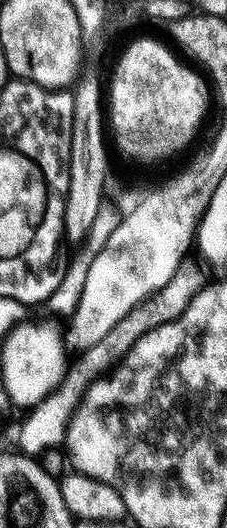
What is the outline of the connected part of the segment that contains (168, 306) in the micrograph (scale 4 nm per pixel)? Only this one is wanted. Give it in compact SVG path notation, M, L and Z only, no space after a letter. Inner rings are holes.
M180 267L173 275L173 279L169 279L169 283L165 283L165 287L161 287L161 291L148 297L128 317L121 319L121 323L117 323L117 327L113 327L113 331L109 331L109 335L105 335L105 339L101 339L101 343L82 352L76 363L74 360L67 372L63 374L63 382L44 401L40 401L28 412L31 414L24 419L23 426L19 429L20 446L18 448L24 454L40 455L39 453L46 454L48 451L58 450L55 448L58 445L60 448L66 442L67 428L83 398L87 396L87 390L104 374L115 369L140 339L149 335L154 329L180 317L185 311L185 307L189 307L189 303L193 303L193 299L203 288L205 279L202 279L197 270L187 268ZM46 449L51 450L46 451Z

